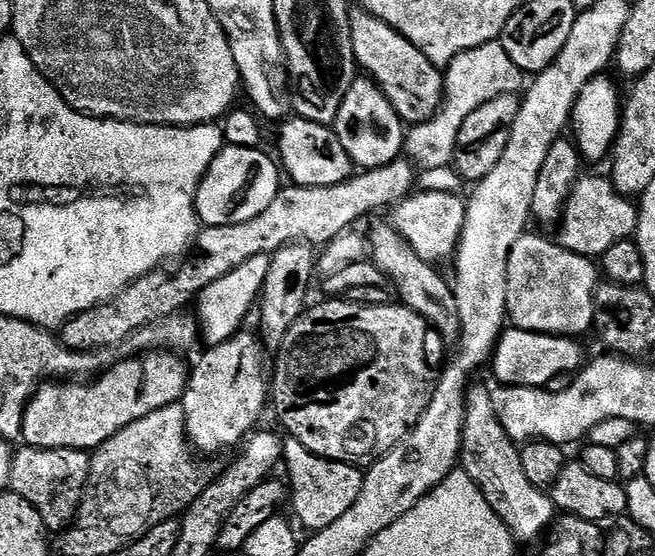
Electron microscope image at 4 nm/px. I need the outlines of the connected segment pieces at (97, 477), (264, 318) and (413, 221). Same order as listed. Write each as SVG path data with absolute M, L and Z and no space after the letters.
M183 403L162 406L162 410L146 414L146 418L130 422L130 426L118 430L118 434L114 434L91 453L87 486L100 488L100 492L96 492L96 512L100 512L100 516L104 516L104 520L108 520L108 524L112 524L116 532L139 534L140 528L147 532L151 530L148 524L154 527L167 520L177 519L204 493L210 483L209 477L204 477L195 454L197 455L188 439Z
M306 242L288 244L271 256L270 270L265 278L258 302L260 308L260 337L269 351L277 351L284 344L290 326L306 310L308 288L317 269L315 249Z
M417 191L395 205L390 212L390 223L413 248L414 253L428 264L440 266L443 260L451 261L464 233L466 210L465 197L454 193Z

